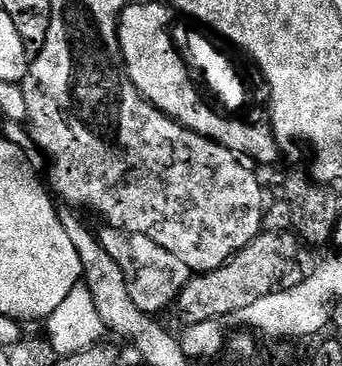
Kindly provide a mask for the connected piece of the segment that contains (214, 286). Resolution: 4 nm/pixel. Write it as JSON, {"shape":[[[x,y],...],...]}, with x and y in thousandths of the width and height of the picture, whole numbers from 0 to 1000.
{"shape":[[[772,628],[705,691],[693,691],[646,735],[561,749],[541,790],[506,831],[506,850],[523,858],[529,885],[576,888],[588,877],[664,872],[699,844],[798,803],[830,770],[827,749],[851,719],[851,705],[871,691],[880,664],[860,639],[825,642],[816,631]]]}

